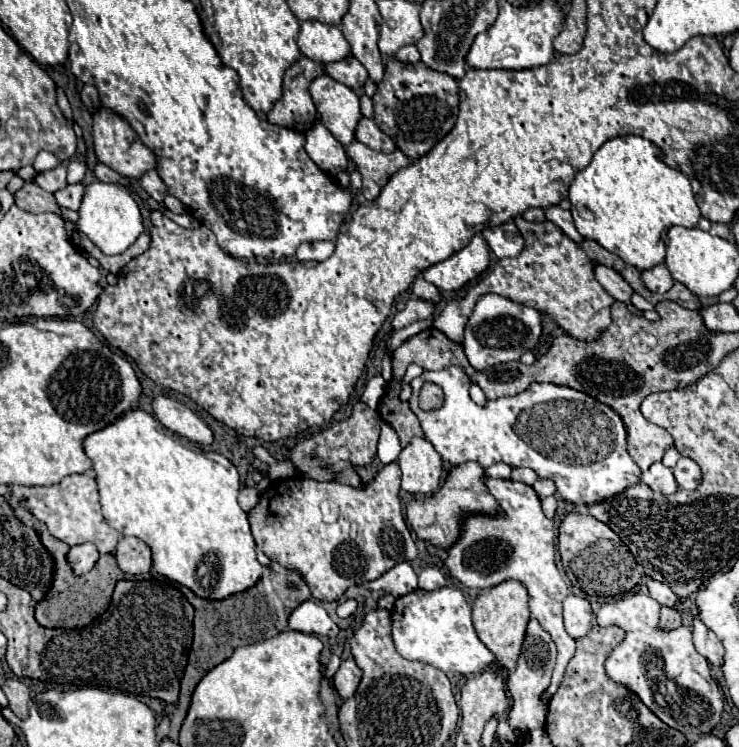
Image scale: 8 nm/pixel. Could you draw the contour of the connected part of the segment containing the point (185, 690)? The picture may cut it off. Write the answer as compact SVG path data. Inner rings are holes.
M275 562L271 566L263 566L263 576L255 586L251 586L249 590L237 592L229 598L223 598L223 600L205 600L205 598L193 594L185 586L181 586L179 590L187 596L187 600L195 608L195 622L193 622L195 636L193 636L193 646L189 652L189 662L187 662L187 668L185 668L185 674L181 680L179 700L177 700L175 712L171 716L171 724L175 724L175 726L183 724L187 710L189 710L189 704L191 704L191 694L193 694L197 682L211 668L215 668L217 664L227 660L235 648L247 646L253 642L263 642L263 640L273 638L279 632L283 632L287 626L289 614L303 600L312 599L312 595L309 594L309 586L305 584L301 572L289 570L289 568L279 566ZM289 582L293 582L295 588L289 588Z

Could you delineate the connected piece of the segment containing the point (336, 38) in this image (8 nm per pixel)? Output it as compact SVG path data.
M317 20L301 22L297 46L307 58L321 62L321 64L337 62L345 58L351 50L349 42L345 40L345 36L341 34L337 26L323 24Z

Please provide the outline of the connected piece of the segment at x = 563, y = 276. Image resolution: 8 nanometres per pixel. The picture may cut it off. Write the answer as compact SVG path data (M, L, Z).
M517 216L515 226L519 228L521 236L525 238L525 248L521 250L521 254L517 258L501 258L497 262L497 266L487 276L483 276L465 294L465 298L449 302L445 306L445 310L439 316L433 318L433 326L437 330L441 330L449 340L453 340L453 342L463 340L463 328L469 320L469 314L473 312L473 306L477 304L477 300L487 292L495 292L495 294L499 294L503 298L509 298L517 304L531 306L531 308L547 314L567 334L571 334L579 340L595 338L603 328L609 326L609 322L611 322L611 304L613 304L613 298L605 292L605 288L595 278L595 266L599 266L599 264L617 270L637 294L641 294L643 298L647 298L653 304L657 304L661 300L673 300L673 302L677 302L677 304L681 304L689 310L701 310L701 306L703 306L699 302L699 298L695 294L691 294L681 282L675 282L673 288L665 294L649 292L643 286L641 272L635 266L625 264L619 256L607 252L605 248L601 248L593 240L573 242L571 238L567 238L563 234L563 230L559 226L555 226L549 220L545 220L545 222L527 222L523 216Z

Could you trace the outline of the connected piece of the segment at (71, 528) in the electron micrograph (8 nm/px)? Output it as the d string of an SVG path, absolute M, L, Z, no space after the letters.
M83 472L83 474L71 474L63 478L59 484L53 486L11 486L11 506L15 508L21 500L25 500L25 506L47 524L49 532L67 542L69 546L83 544L83 542L95 542L101 554L113 552L119 540L119 532L113 530L103 514L101 514L101 504L99 504L99 492L95 484L93 472Z

